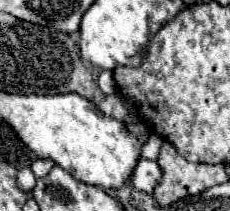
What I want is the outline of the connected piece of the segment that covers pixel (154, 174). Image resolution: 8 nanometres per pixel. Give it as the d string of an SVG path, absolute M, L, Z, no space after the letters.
M140 158L132 176L132 186L140 192L152 194L154 188L160 184L160 178L162 178L162 168L154 160Z

